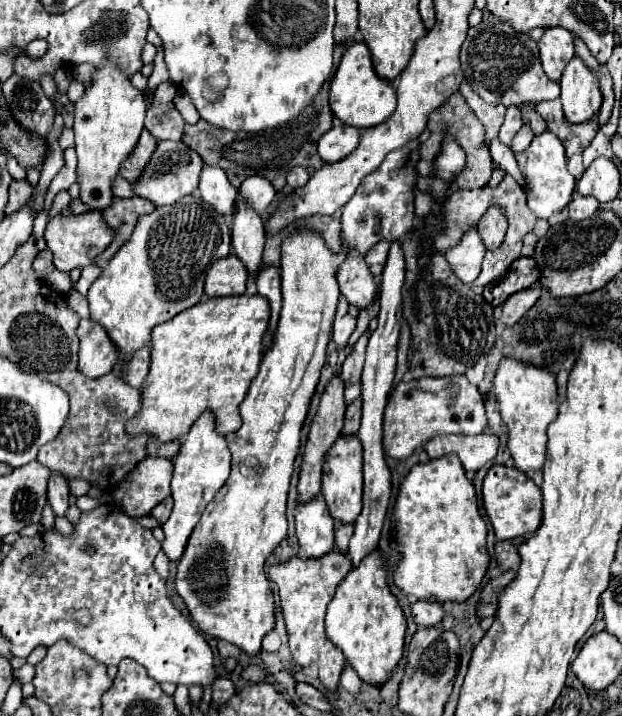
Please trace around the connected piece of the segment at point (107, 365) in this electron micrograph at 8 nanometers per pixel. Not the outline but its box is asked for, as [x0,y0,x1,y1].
[78,318,118,378]

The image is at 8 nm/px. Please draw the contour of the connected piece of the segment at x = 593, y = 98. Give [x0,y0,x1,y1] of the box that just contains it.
[562,56,602,124]

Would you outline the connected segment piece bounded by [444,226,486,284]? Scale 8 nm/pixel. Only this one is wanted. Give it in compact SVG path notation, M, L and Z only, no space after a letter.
M470 226L470 230L462 236L462 240L456 246L452 246L444 256L452 266L454 274L464 284L472 284L474 278L480 274L480 264L484 254L486 254L486 246L478 236L476 226Z

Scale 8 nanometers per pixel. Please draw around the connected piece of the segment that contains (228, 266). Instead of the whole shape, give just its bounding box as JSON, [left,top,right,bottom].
[204,254,248,298]

